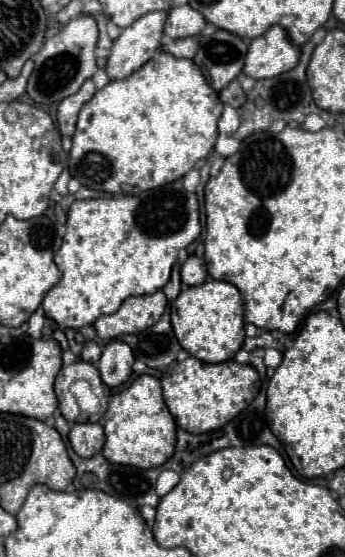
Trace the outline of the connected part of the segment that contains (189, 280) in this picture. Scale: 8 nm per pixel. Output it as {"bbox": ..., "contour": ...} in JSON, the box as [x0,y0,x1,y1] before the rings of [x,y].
{"bbox":[181,256,207,286],"contour":[[[189,256],[187,262],[181,266],[181,282],[187,286],[197,286],[207,280],[205,262],[197,256]]]}

